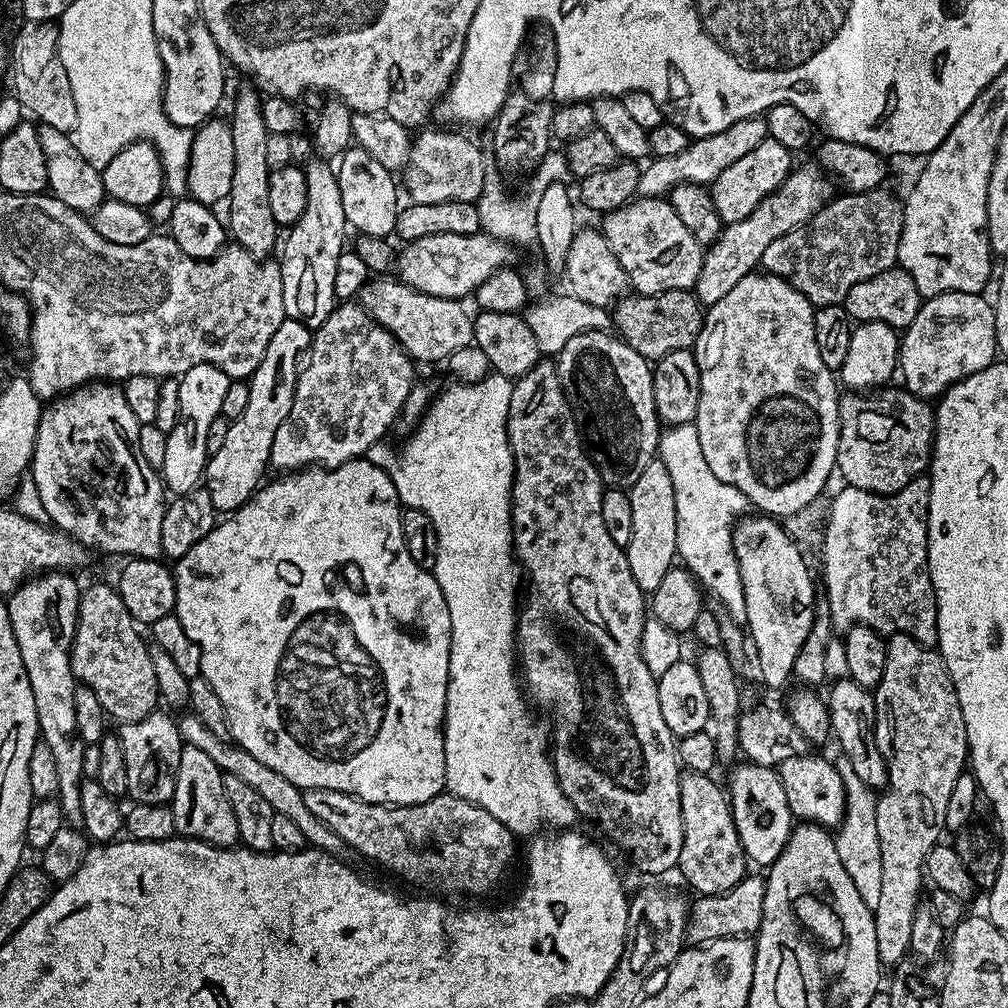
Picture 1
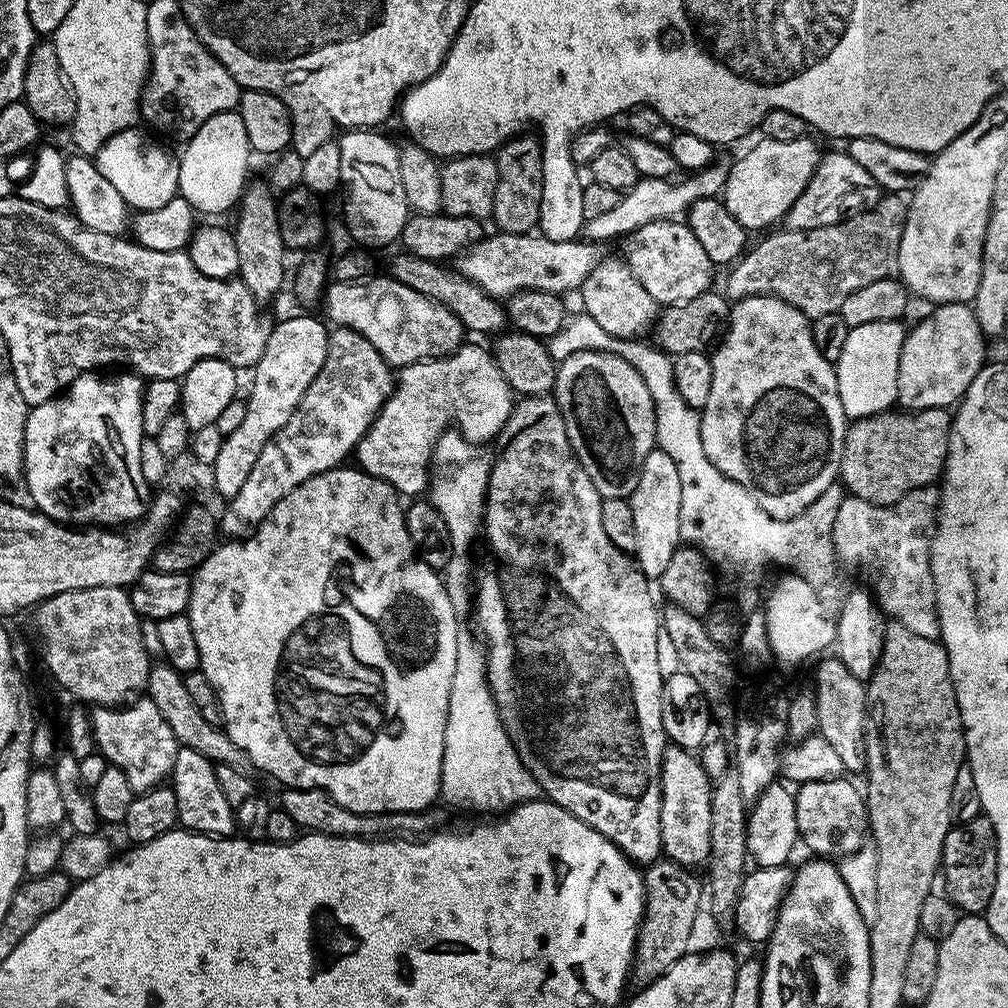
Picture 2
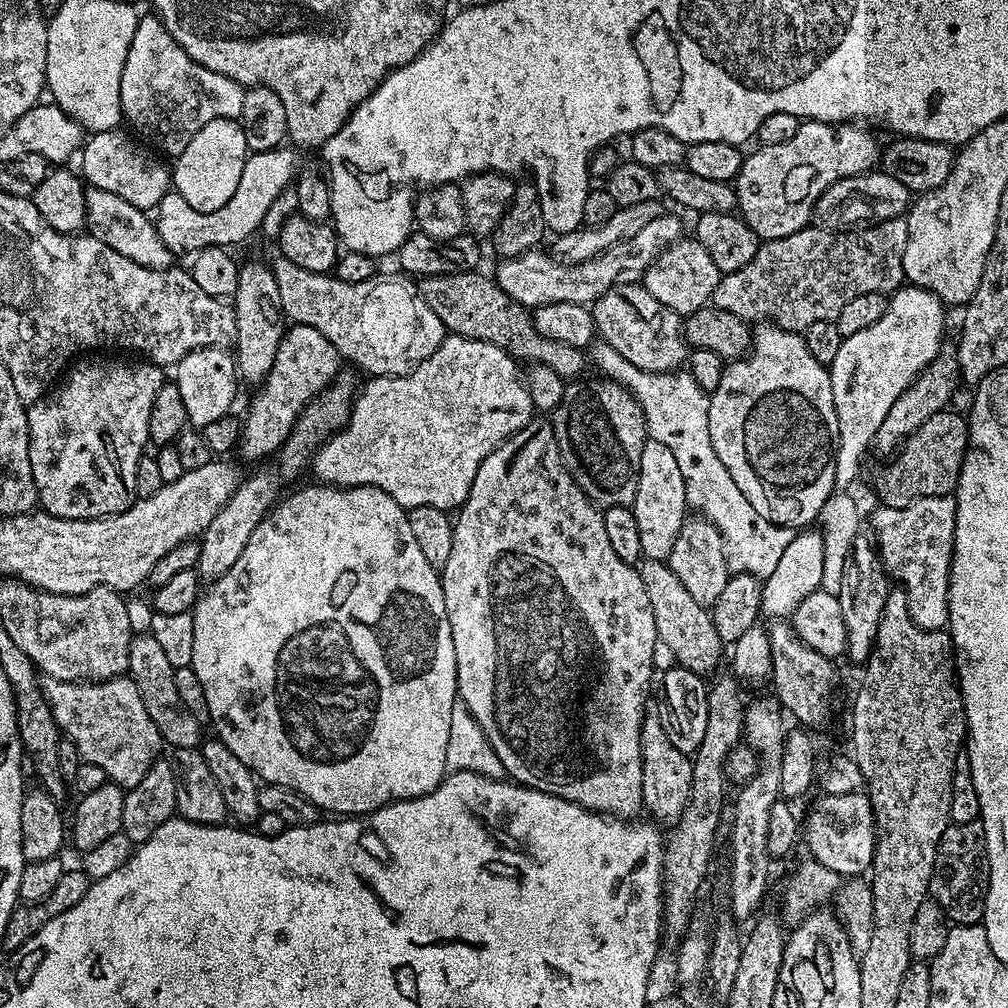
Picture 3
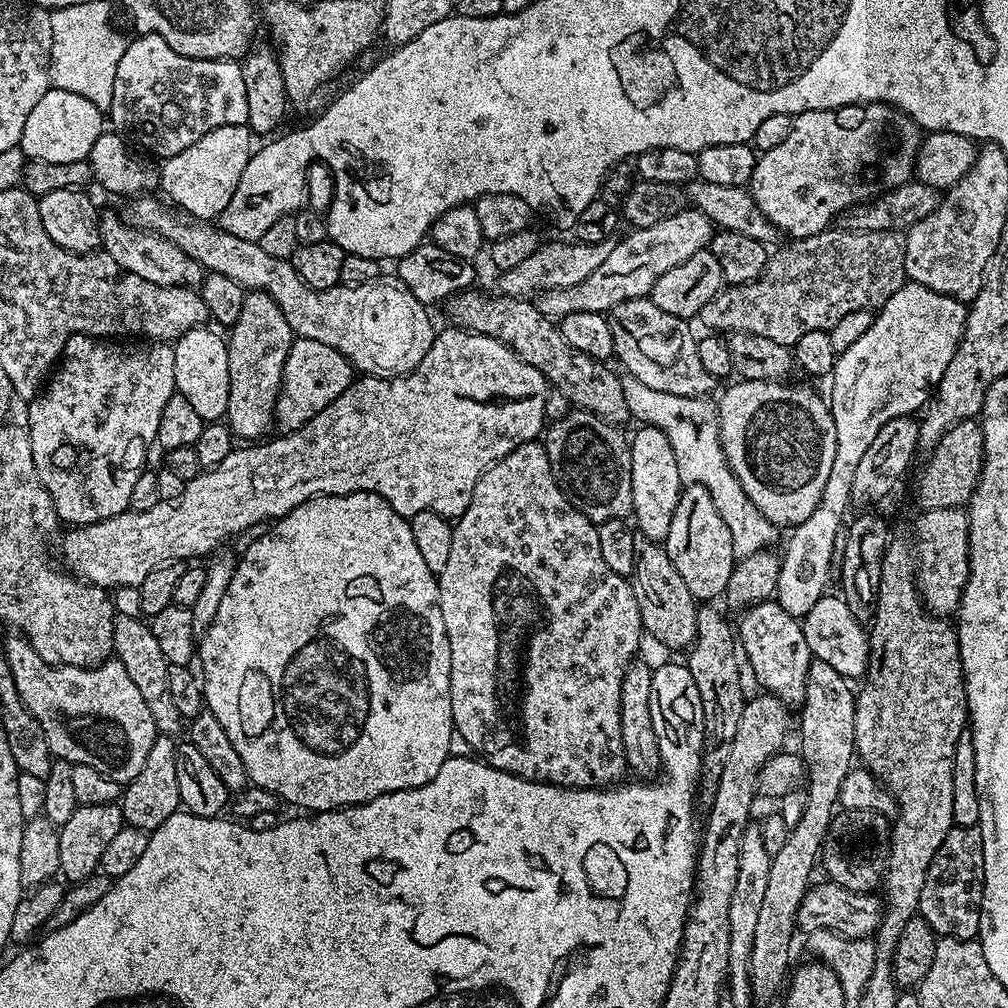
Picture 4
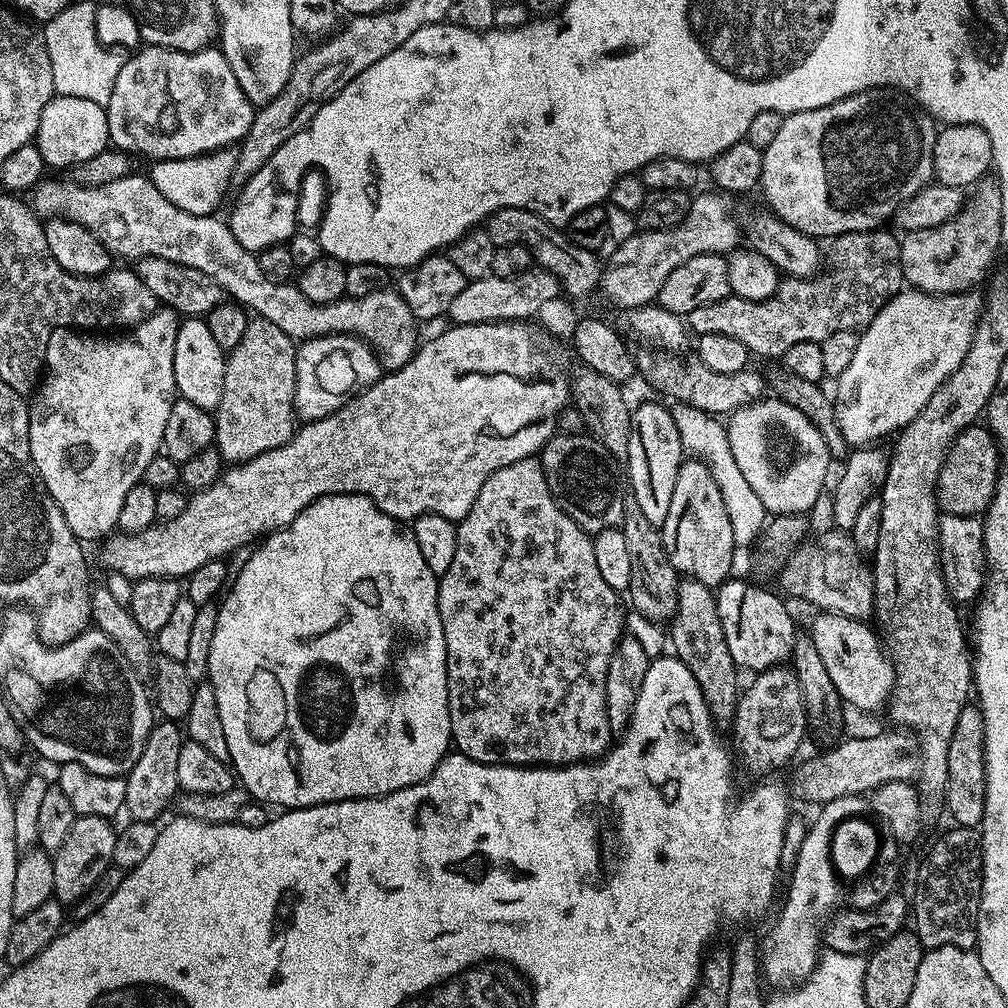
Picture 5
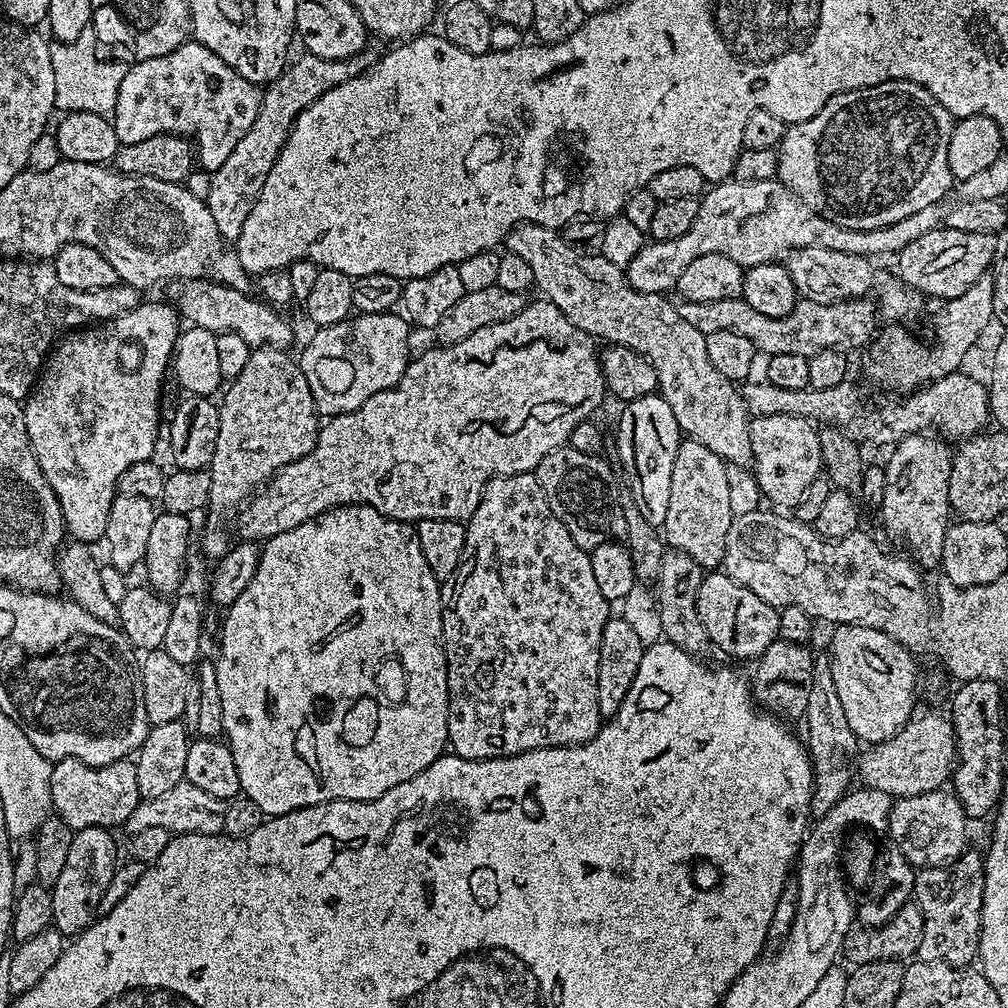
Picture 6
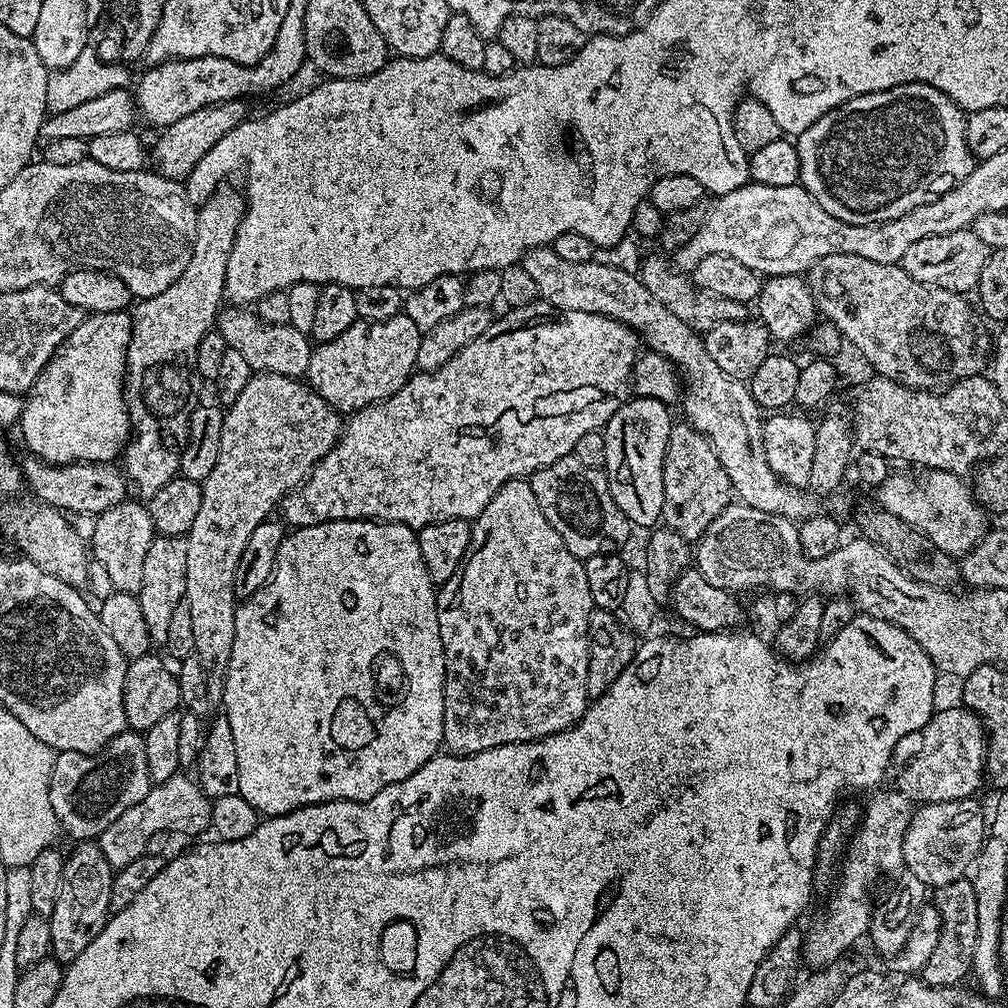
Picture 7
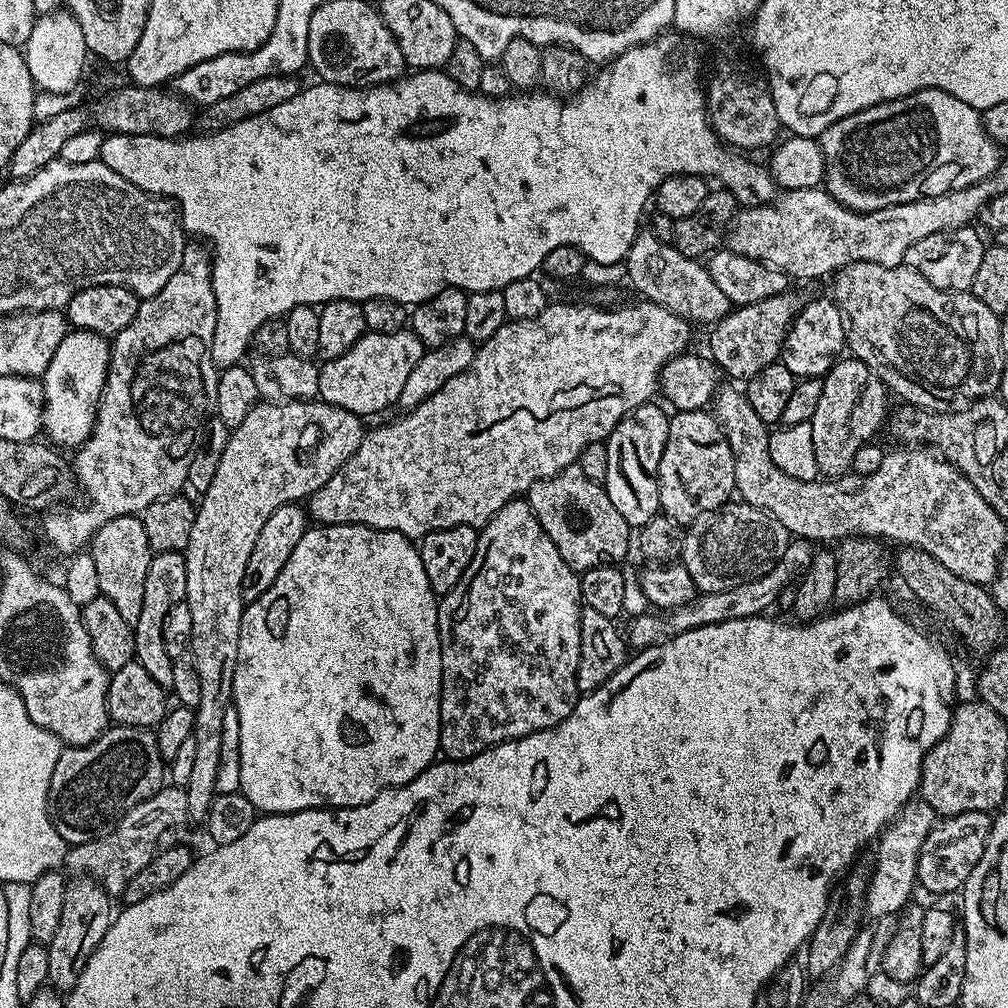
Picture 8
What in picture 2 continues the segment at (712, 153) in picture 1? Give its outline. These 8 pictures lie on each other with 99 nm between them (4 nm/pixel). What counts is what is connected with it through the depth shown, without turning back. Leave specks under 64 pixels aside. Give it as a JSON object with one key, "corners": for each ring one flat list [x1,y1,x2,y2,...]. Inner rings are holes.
{"corners":[[714,162,709,168,704,168,701,172,685,175,683,177,685,180,680,180,681,178,650,178,649,176,641,178,633,188,629,188,627,192,621,195,618,206,613,206,610,211,600,216,585,220,582,229,583,235,592,242,609,242,608,240,616,240,619,236,621,236,621,238,630,236,634,230,646,226,646,222,675,220,683,217,685,213,687,213,688,207,694,202,698,202,707,196,719,197,721,193,723,193,724,183,728,177,729,165,727,163,720,163,721,162]]}

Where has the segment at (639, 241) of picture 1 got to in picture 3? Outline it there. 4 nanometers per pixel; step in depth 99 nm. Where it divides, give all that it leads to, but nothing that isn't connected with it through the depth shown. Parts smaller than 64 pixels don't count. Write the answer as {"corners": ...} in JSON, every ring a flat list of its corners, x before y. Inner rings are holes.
{"corners":[[681,238,668,245,660,257,645,270,642,283,644,289,654,294,654,298,658,298,662,306,687,318,691,312,697,312,711,301,721,275,710,254,706,254,705,248,696,239]]}

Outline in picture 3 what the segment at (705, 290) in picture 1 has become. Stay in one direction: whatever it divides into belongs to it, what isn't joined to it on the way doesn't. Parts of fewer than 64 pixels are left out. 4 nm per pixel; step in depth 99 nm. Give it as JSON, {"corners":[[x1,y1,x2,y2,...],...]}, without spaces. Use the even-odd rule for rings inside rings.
{"corners":[[882,170,865,172,862,176,851,176,834,182,818,198,816,208,812,211,812,224,824,228,827,232,843,232,867,225,869,222,879,222,898,218,907,213,913,203,914,194,898,178,886,174]]}

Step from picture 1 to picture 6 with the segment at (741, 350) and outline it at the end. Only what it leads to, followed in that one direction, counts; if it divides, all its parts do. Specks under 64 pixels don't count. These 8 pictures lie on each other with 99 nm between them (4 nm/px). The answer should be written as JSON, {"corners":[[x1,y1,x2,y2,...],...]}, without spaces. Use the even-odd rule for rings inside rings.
{"corners":[[786,414,757,416,749,423,748,429,754,477,760,487,761,497,767,503,769,500,772,503,769,505,777,509,795,509,802,494,806,494,806,486,810,486,810,482,814,482,814,478,821,475,821,433,809,421]]}

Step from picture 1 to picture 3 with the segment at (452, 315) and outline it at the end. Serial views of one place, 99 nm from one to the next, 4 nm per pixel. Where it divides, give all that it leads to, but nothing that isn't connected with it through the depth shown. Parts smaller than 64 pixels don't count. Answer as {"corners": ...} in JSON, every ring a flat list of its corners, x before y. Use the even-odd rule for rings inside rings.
{"corners":[[277,255,275,259,276,261,271,261,270,267,278,282,278,294,282,297,285,317,292,324,314,326,314,330,326,337,340,352,341,357,348,359,349,356,354,363,361,364,368,371,369,377,404,376,417,368,426,358,430,358,430,354,434,354,434,350,438,350,438,346,444,340,446,329,442,318,438,318,438,314,434,314,434,310,426,306,417,281,407,275,377,274,366,282,351,284,336,279,332,274,302,270,281,255]]}

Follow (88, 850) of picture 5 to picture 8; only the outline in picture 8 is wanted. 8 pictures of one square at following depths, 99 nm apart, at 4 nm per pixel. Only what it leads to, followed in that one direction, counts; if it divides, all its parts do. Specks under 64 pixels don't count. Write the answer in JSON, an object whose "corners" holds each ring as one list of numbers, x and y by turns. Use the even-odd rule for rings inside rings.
{"corners":[[80,874,68,880,66,902,62,905,62,918,58,922,58,934,54,934,52,941,46,945,50,958,48,984,57,992,67,994,74,990,90,954,94,954,106,930,110,930,114,919,112,904,113,897,109,896,107,890,91,876]]}

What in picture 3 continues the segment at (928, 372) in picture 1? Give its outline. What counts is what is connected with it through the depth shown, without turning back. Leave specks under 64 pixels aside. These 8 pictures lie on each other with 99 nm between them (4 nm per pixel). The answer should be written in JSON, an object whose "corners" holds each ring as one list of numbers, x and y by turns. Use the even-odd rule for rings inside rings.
{"corners":[[947,354,937,356,930,367,922,370,920,377,908,387,902,394,902,398,898,398,894,406,890,406,890,414,882,418,882,426,878,426,876,431,874,452,880,456,888,456,884,458,895,457,903,449,908,437,914,434,914,430,918,430,918,426,926,422,926,418,934,418,934,414,945,411,951,405,948,403,956,392,956,383,959,385,961,380,957,357,947,356]]}

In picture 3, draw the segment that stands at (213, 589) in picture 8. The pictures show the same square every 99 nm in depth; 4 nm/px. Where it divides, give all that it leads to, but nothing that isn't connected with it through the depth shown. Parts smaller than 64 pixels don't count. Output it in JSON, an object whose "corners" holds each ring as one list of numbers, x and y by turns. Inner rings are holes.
{"corners":[[244,264,238,274,238,286,234,297,236,310,236,338,234,359,239,379,253,386,263,384,274,366,274,354,286,331,286,317,282,297,278,294,278,282,271,267,265,264]]}

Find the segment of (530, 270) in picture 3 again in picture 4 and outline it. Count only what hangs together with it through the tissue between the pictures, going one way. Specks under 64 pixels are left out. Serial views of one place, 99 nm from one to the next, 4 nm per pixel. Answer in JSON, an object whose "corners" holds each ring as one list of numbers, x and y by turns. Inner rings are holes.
{"corners":[[691,206,683,208,681,212,674,214,674,218,666,218,662,222,654,222,654,226,629,231,630,234,625,240,622,238,616,240,614,250,610,250,610,254,606,254,606,262,602,262,602,266,598,266,598,270,594,270,594,274,590,274,590,278,578,282,578,286,566,286,564,290,539,293,534,300,535,306,546,317,563,318,566,314,575,312,607,314,614,306,627,300,645,299,651,293,654,282,658,282,658,278,662,278,662,274,666,274,666,270,674,270,674,266,686,262,686,258,690,258,690,254,705,251,711,245,713,231,714,225,706,218,706,214,702,214]]}

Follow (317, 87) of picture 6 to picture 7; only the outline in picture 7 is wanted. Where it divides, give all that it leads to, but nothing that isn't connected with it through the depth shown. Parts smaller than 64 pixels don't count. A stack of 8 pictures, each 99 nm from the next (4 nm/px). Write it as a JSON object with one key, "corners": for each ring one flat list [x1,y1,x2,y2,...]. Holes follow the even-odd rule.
{"corners":[[225,182,220,185,219,188,214,190,214,194,210,194,210,198,206,198,204,203,199,205,196,209,196,233,194,234,194,246,192,247,192,257,190,258,190,262,186,262,186,270,182,270,182,274,178,274,178,278,174,282,170,282,170,286,166,286,166,290,162,290,162,294,154,294,150,298,146,298,145,300,140,300,139,303,135,305,136,308,136,316,134,312,134,319,131,321,130,324,130,335,128,338,128,372,125,376,122,377,122,399,128,404,128,421,132,423,132,431,130,433,130,439,127,444,124,445,124,450,122,453,122,461,124,460,124,464,122,463,123,471,126,473,129,481,134,485,135,491,136,488,138,491,141,492,144,498,152,496,158,490,162,490,162,486,166,486,166,482,170,482,175,476,178,475,180,471,180,455,182,454,182,450,184,449,185,442,188,441,188,423,190,422,190,414,193,410,198,406,198,399,196,400,196,380,198,381,198,369,196,367,196,355,198,354,198,350,200,349,200,343,205,340,205,338,209,335,208,332,211,330,213,331,214,325,217,323,218,320,218,313,221,311,222,303,220,304,220,299,223,301,225,299,226,293,224,290,224,283,226,282,226,262,230,262,230,250,234,246,234,238,238,235,238,226,242,222,242,218,244,217,244,209,246,207,246,196,243,191,240,192,236,188,231,188,231,183]]}

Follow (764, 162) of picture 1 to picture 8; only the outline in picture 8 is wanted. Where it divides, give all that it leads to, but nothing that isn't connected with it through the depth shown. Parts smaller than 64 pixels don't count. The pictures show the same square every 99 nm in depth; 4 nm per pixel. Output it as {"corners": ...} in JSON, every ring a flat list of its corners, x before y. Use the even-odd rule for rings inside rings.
{"corners":[[941,88,918,90,909,96,903,96,897,100,887,100,881,104,870,106,858,114,850,114,846,118,834,122,818,139,820,141,820,149,824,155,823,187,839,204,855,212,873,212,874,210,882,210,886,206,898,206,902,202,920,200,924,196,937,196,938,194,946,194,952,190,962,190,966,186,977,184,978,182,982,182,986,177,992,176,1002,159,1001,149,986,134,981,109,962,102,962,98,954,98,954,94,946,94]]}

